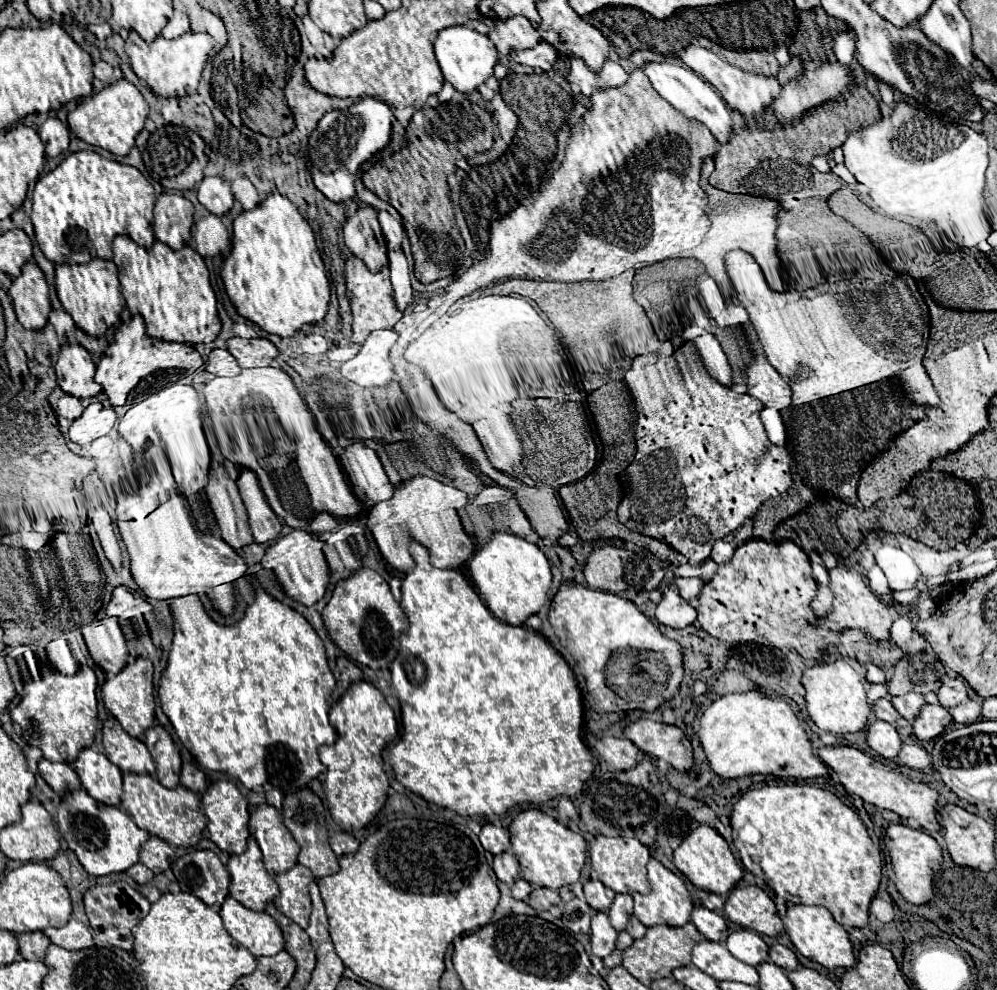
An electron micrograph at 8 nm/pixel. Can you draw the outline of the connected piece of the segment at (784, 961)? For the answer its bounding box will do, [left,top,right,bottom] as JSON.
[769,943,799,971]

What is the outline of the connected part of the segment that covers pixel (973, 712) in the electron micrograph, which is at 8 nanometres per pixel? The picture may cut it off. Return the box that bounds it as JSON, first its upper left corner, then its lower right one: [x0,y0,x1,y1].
[949,701,981,723]

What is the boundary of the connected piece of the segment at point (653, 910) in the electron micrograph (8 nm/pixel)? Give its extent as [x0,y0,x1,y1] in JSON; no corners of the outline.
[633,859,693,927]

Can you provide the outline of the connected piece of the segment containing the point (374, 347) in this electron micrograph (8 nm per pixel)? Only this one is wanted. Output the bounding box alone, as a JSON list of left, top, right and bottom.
[341,329,399,387]

